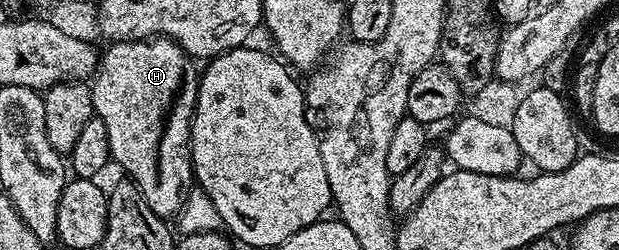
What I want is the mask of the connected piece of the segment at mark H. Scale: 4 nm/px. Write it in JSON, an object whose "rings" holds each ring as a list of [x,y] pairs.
{"rings":[[[150,37],[147,41],[114,41],[107,46],[109,49],[99,54],[98,72],[91,78],[90,88],[92,90],[92,112],[95,116],[106,123],[106,135],[110,143],[110,158],[117,166],[125,169],[127,176],[142,191],[142,199],[150,203],[150,211],[154,215],[165,219],[172,219],[179,214],[180,208],[186,203],[188,192],[194,187],[194,174],[192,172],[192,116],[196,110],[196,87],[198,84],[198,69],[195,69],[193,58],[189,57],[187,51],[176,41],[168,37]]]}

